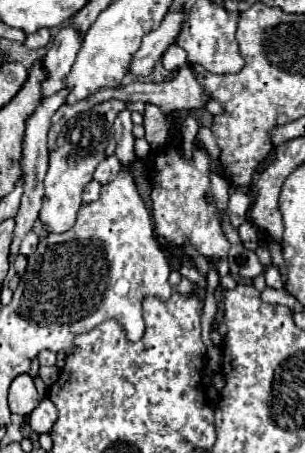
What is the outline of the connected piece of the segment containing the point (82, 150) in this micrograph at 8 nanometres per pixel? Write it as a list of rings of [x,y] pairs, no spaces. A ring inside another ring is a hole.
[[[109,100],[93,106],[87,112],[81,112],[73,116],[61,136],[59,136],[59,148],[49,154],[49,170],[45,176],[45,198],[39,218],[47,226],[49,232],[65,232],[73,226],[77,210],[81,206],[81,194],[83,188],[91,182],[93,170],[99,162],[103,162],[107,156],[115,154],[115,136],[113,136],[113,120],[115,116],[127,108],[131,111],[138,111],[142,115],[145,110],[144,102],[127,102],[123,100]],[[69,126],[69,130],[67,130]]]

